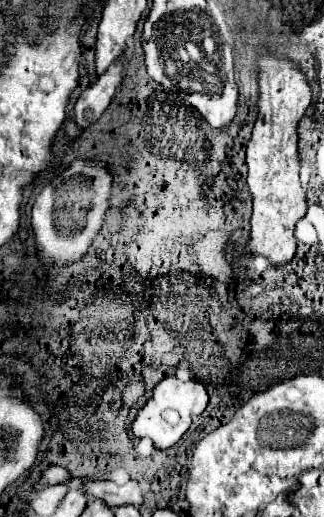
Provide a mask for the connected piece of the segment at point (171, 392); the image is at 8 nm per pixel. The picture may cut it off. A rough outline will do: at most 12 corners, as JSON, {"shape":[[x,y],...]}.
{"shape":[[163,377],[131,433],[173,447],[207,407],[199,381]]}

